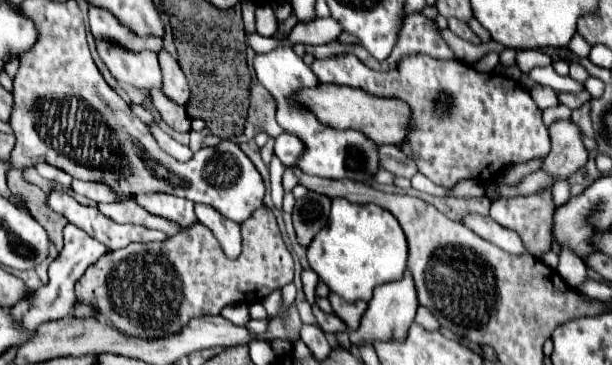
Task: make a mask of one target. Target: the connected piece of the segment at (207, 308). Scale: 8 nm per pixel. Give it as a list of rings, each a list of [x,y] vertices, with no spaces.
[[[266,205],[256,209],[256,213],[252,213],[252,217],[248,217],[248,221],[244,221],[240,227],[242,253],[232,261],[224,257],[224,251],[220,251],[220,243],[216,237],[212,237],[212,231],[204,229],[200,223],[174,237],[168,237],[162,243],[132,243],[124,249],[108,251],[76,281],[76,297],[78,301],[84,301],[84,305],[92,305],[92,309],[96,309],[96,313],[100,313],[100,317],[104,317],[110,325],[120,329],[120,333],[144,339],[152,339],[152,333],[154,337],[180,333],[180,329],[188,325],[192,317],[218,315],[228,303],[260,303],[270,291],[280,289],[294,279],[294,259],[282,241],[272,209]]]

